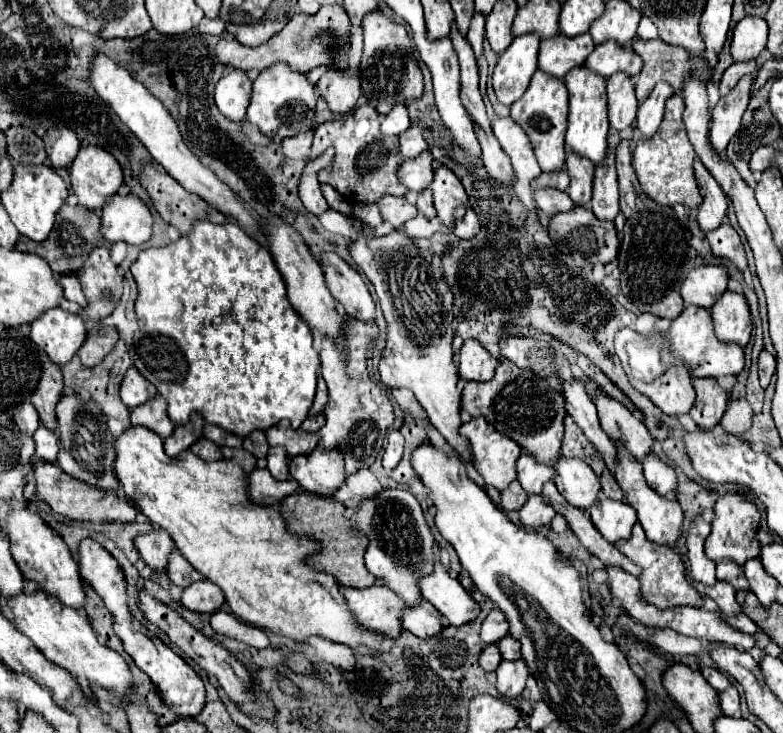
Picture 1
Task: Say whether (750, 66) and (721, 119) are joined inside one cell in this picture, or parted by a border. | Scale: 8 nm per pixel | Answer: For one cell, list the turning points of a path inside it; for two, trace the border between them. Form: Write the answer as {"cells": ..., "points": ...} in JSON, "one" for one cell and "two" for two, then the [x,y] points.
{"cells":"two","points":[[721,96],[730,93],[731,89],[737,86],[739,79],[742,79],[745,75],[755,75]]}

